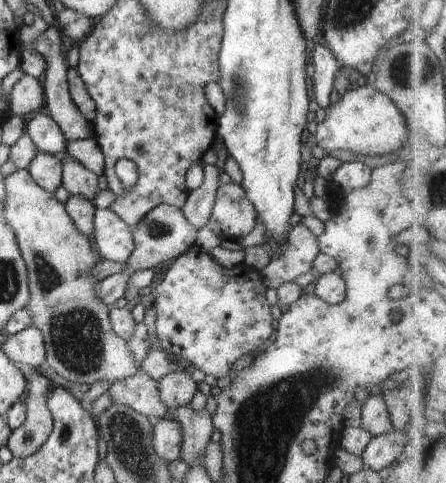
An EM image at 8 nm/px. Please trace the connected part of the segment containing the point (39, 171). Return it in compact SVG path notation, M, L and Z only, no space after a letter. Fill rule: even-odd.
M38 151L27 171L31 179L50 193L55 193L62 184L60 156Z

